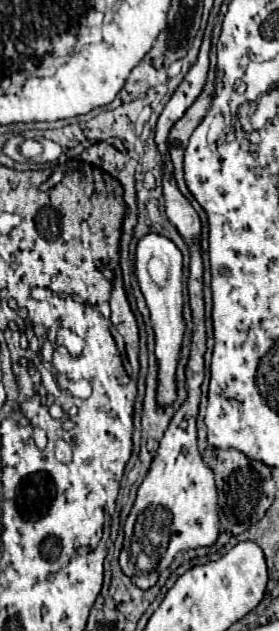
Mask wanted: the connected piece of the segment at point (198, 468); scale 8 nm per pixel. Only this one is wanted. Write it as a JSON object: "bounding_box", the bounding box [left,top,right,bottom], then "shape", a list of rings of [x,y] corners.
{"bounding_box":[120,43,220,589],"shape":[[[202,43],[196,63],[186,73],[184,81],[174,91],[172,99],[166,103],[158,117],[156,125],[156,145],[164,161],[164,199],[166,199],[166,215],[170,223],[178,229],[186,245],[190,245],[190,277],[188,277],[188,297],[192,309],[192,343],[190,343],[190,357],[186,363],[186,391],[188,397],[174,413],[160,447],[152,459],[152,465],[138,487],[138,495],[132,507],[132,515],[136,515],[134,527],[130,537],[124,539],[124,549],[120,553],[120,567],[122,571],[136,583],[140,589],[150,589],[156,585],[160,571],[164,571],[178,551],[188,551],[196,547],[210,547],[216,543],[220,533],[218,521],[218,503],[216,503],[216,483],[212,469],[204,463],[198,445],[196,445],[196,415],[200,403],[200,385],[204,379],[204,353],[206,353],[206,329],[204,329],[204,299],[202,299],[202,257],[200,257],[200,219],[190,201],[178,191],[172,165],[166,149],[170,127],[184,115],[184,111],[194,103],[200,95],[206,73],[208,73],[208,55],[210,43]]]}

